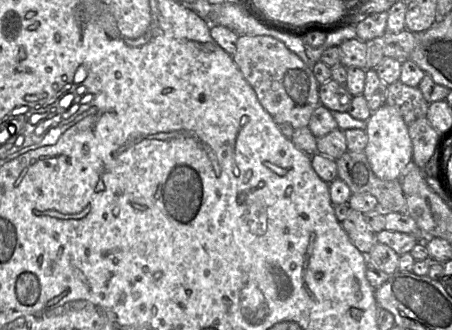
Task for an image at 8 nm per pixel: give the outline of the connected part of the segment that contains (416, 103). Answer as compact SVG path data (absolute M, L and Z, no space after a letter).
M400 80L387 86L386 104L395 107L407 125L426 117L429 107L418 87L405 85Z

